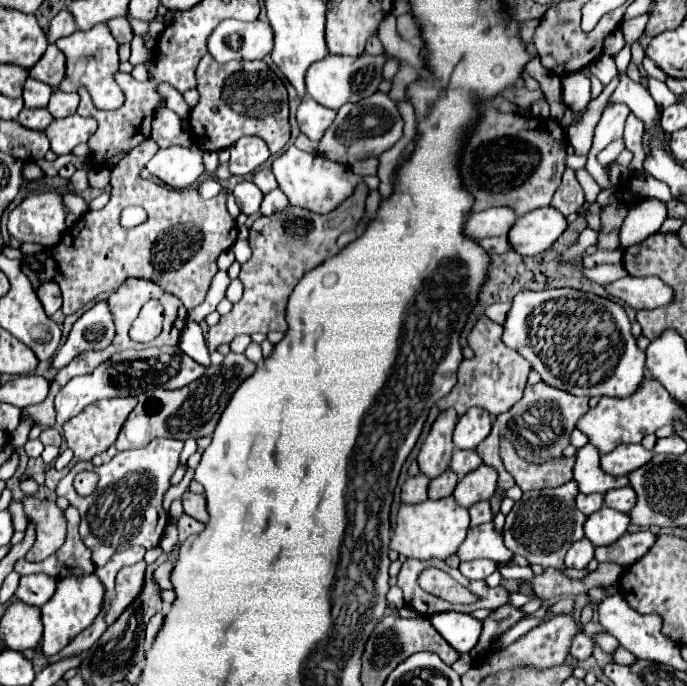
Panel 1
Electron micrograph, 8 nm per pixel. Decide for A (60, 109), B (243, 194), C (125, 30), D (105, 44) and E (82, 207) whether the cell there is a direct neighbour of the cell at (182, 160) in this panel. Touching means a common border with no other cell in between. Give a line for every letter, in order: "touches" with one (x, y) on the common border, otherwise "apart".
A: apart
B: apart
C: apart
D: apart
E: apart

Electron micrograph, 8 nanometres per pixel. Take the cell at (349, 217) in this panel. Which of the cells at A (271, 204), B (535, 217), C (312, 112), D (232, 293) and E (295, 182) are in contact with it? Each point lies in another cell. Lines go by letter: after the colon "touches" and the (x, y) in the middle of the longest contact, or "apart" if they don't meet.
A: touches (274, 213)
B: apart
C: apart
D: touches (243, 291)
E: touches (328, 212)

